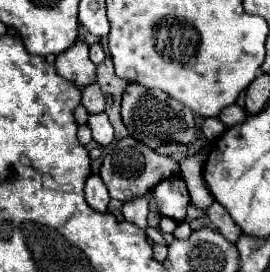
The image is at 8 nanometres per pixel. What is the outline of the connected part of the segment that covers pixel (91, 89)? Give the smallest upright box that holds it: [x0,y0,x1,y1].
[81,84,105,114]

